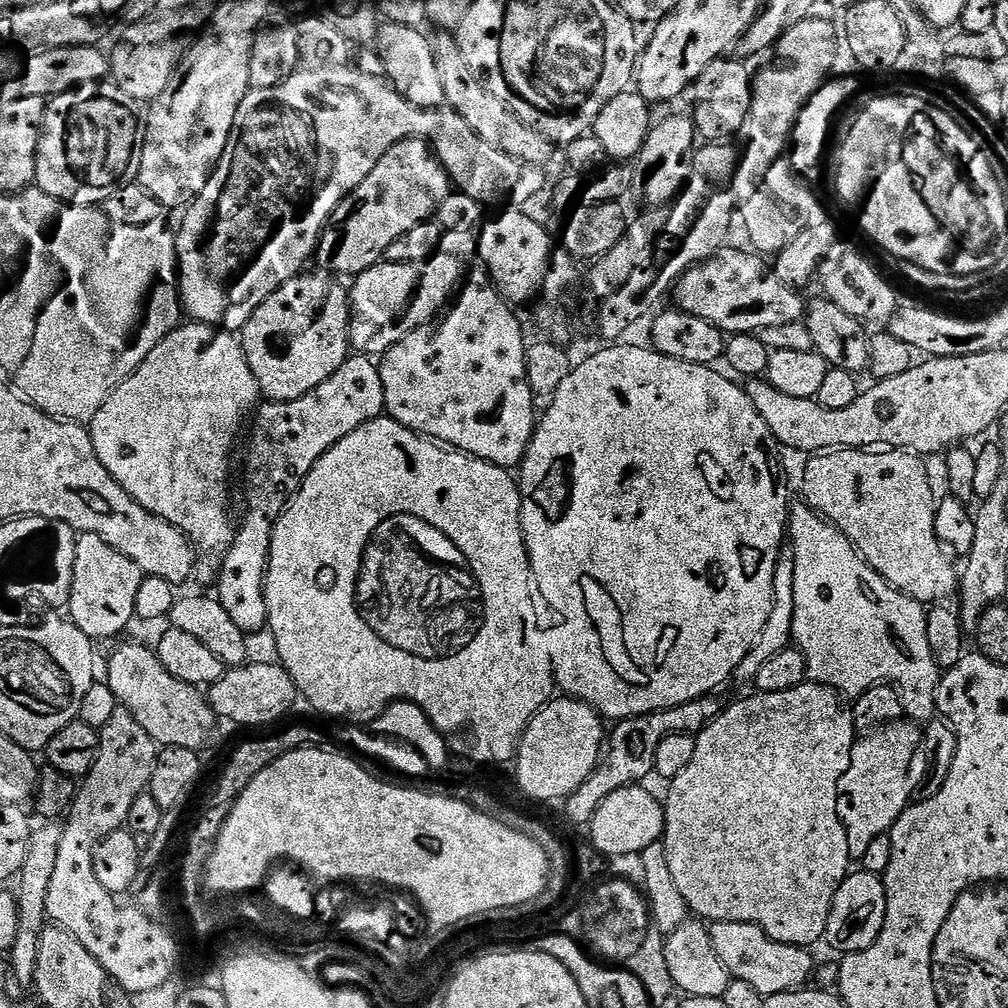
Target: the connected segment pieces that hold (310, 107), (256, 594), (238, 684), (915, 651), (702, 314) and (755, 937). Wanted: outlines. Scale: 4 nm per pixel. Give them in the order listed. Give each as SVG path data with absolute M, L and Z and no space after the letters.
M347 68L347 69L337 69L336 71L330 70L327 71L324 75L320 78L315 78L314 75L310 74L307 76L304 73L304 70L298 70L294 75L286 80L284 84L280 84L278 87L272 88L257 88L255 90L249 91L248 97L242 102L242 106L238 110L238 114L234 118L234 126L232 127L232 133L230 134L230 138L228 139L228 145L226 146L226 150L224 151L226 159L223 161L222 164L222 172L224 168L224 177L220 180L220 185L215 187L209 186L204 189L204 193L195 200L192 201L191 204L187 205L186 211L183 213L184 216L184 225L181 228L178 228L176 232L176 266L178 269L178 287L180 289L180 302L185 313L188 312L193 321L198 324L211 324L212 327L218 328L221 330L227 330L233 334L239 333L241 330L244 329L245 326L248 325L250 322L250 318L254 314L254 310L258 310L258 306L262 306L262 302L266 302L266 298L270 298L271 296L276 293L278 289L283 286L286 282L290 282L295 276L301 275L305 271L304 268L308 264L308 259L315 257L317 255L318 249L320 247L320 236L324 233L325 228L328 227L328 221L332 219L332 215L334 214L334 210L341 202L343 202L349 194L351 194L358 186L362 184L369 177L371 170L377 166L378 162L397 144L397 142L406 140L406 139L424 139L427 140L429 145L431 146L432 150L436 152L437 159L440 161L440 164L443 165L445 172L449 177L449 181L459 190L464 193L470 198L474 198L475 201L479 202L479 204L483 204L486 208L491 208L491 206L498 206L497 208L502 207L510 207L510 208L522 208L525 207L526 203L528 203L534 196L538 195L545 182L546 178L544 175L545 171L540 168L536 168L532 165L527 165L521 163L519 160L513 158L512 155L506 154L504 151L498 150L497 147L492 146L490 143L485 142L482 138L478 137L478 134L474 133L474 130L470 129L470 126L467 125L466 120L462 118L461 115L457 114L457 112L453 111L449 108L442 108L442 109L435 109L435 108L422 108L418 106L414 106L408 100L402 98L401 95L398 95L396 89L393 88L390 84L386 83L381 77L374 77L370 74L366 74L364 72L360 72L358 70L354 70L355 68Z
M363 354L349 355L346 362L342 362L342 366L338 366L338 370L334 370L334 374L330 374L330 378L326 378L326 382L322 382L322 386L318 386L314 390L310 390L310 394L302 394L302 398L294 398L293 400L273 400L264 402L257 407L254 413L256 421L252 424L252 437L248 440L248 461L245 462L244 468L248 471L248 488L252 491L252 501L248 504L248 513L244 516L244 521L239 521L238 531L232 537L232 543L228 546L228 551L223 553L222 560L224 565L220 568L220 577L216 580L215 595L220 601L220 605L226 610L226 614L230 614L230 618L234 622L234 626L238 626L238 630L242 630L246 634L252 632L265 631L268 623L268 607L264 601L264 577L268 574L268 555L270 554L270 542L272 541L272 527L279 520L280 515L288 507L296 491L302 486L302 482L310 474L310 470L314 470L314 462L318 462L318 458L322 458L322 454L326 454L338 442L342 442L342 438L346 438L350 434L354 434L354 430L358 430L358 426L362 426L366 422L376 420L378 417L385 415L384 411L384 391L382 390L382 378L380 377L380 369L369 357Z
M249 662L239 668L228 668L218 682L210 685L206 699L212 713L221 721L241 724L244 728L260 728L263 724L272 724L280 720L298 701L296 683L283 664L255 664Z
M793 503L788 513L787 539L792 544L790 559L794 566L795 647L806 658L808 680L825 684L848 698L861 696L875 684L889 683L902 693L906 712L917 722L934 716L934 686L940 683L942 669L932 659L927 638L925 605L884 581L856 550L856 545L843 536L829 520L812 511L807 503Z
M725 247L676 281L675 307L710 322L710 326L725 334L759 334L770 327L801 323L806 315L805 297L780 282L763 255L739 252L732 247Z
M715 922L709 927L708 933L714 942L714 951L718 958L722 958L722 966L726 966L729 977L754 986L763 997L801 991L807 985L804 983L813 979L814 965L808 948L772 940L757 924Z

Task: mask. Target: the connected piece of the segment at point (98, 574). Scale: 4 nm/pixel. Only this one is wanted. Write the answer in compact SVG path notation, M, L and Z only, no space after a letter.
M79 533L74 550L74 578L66 605L66 611L72 615L71 623L94 642L118 635L128 623L133 623L134 598L138 598L138 586L142 586L144 578L144 572L134 561L102 542L98 534Z

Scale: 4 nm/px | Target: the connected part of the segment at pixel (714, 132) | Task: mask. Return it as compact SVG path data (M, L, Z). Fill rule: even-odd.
M721 58L710 62L706 70L696 79L696 109L690 112L695 123L696 131L701 141L710 144L731 141L731 136L740 136L744 130L744 123L752 115L752 81L753 73L748 73L745 61Z

